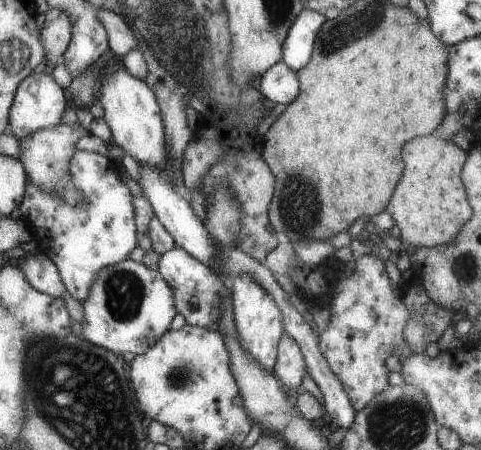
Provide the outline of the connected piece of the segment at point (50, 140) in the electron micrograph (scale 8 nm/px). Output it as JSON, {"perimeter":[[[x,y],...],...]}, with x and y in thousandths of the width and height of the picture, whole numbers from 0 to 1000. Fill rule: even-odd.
{"perimeter":[[[166,271],[127,276],[104,287],[85,287],[56,307],[44,309],[40,360],[48,367],[54,393],[91,424],[125,424],[143,451],[164,447],[168,438],[152,422],[139,391],[139,362],[152,342],[156,318],[187,291],[175,289]]]}

